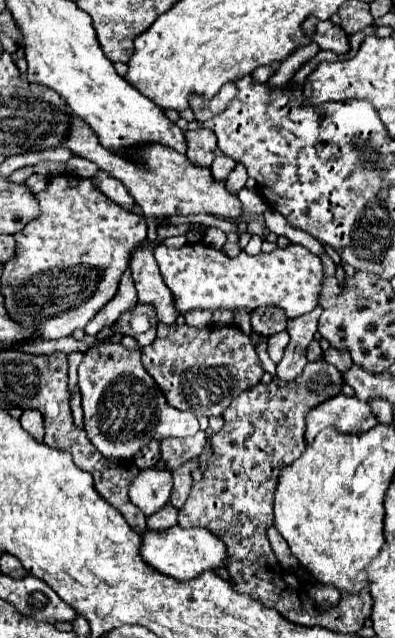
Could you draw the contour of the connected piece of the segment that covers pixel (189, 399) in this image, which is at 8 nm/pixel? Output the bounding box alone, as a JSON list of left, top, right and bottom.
[142,324,264,416]

